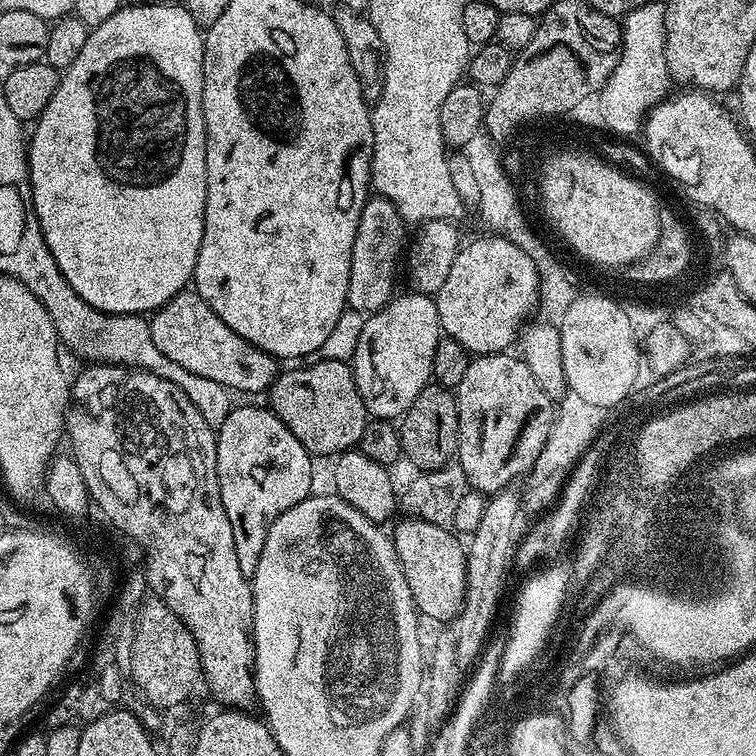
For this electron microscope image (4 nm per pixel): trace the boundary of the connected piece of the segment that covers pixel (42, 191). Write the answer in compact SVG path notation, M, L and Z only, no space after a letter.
M132 4L122 6L106 22L95 25L89 31L86 38L86 46L82 46L78 58L69 68L63 69L58 90L54 90L54 98L50 98L50 106L40 115L39 120L35 121L33 130L30 132L30 143L27 145L28 153L28 176L32 180L32 201L38 222L42 226L42 234L50 254L54 254L54 262L58 262L58 270L74 286L82 299L90 306L97 308L99 312L109 312L115 316L139 316L141 314L151 314L157 308L161 308L166 302L170 302L180 292L185 291L193 283L192 275L194 266L198 262L198 250L202 246L202 230L204 229L204 211L206 210L206 130L204 129L204 115L202 114L202 86L204 85L204 36L199 24L194 22L194 18L189 14L187 7L180 4Z

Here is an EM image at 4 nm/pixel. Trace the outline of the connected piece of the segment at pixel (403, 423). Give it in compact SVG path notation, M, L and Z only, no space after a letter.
M432 382L414 398L398 424L400 451L403 459L409 460L416 470L434 471L448 464L456 456L458 442L458 410L455 395L449 389Z

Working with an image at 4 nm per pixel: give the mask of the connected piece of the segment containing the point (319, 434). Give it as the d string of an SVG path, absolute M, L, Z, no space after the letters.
M319 360L305 363L308 364L305 368L292 366L289 372L281 371L270 389L273 414L282 418L294 438L298 438L313 457L355 449L370 419L362 394L358 394L351 363Z

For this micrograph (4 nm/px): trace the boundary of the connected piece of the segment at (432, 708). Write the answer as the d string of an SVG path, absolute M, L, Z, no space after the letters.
M415 610L417 655L422 657L422 677L418 678L416 692L412 695L409 708L405 708L406 727L412 740L410 749L424 752L428 749L433 732L453 711L465 683L464 672L459 667L459 655L456 655L454 644L448 638L450 629L438 619Z

